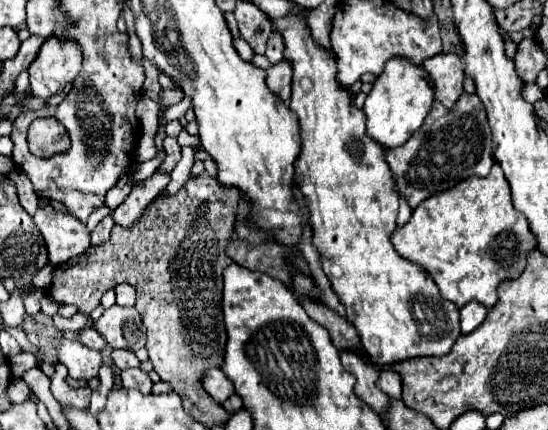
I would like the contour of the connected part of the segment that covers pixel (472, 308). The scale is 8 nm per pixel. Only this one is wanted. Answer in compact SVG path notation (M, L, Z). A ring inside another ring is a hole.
M476 300L468 302L466 306L462 306L462 308L460 308L462 334L470 334L472 330L476 330L476 328L482 324L482 320L486 318L486 312L488 312L488 310L486 310L480 302L476 302Z

